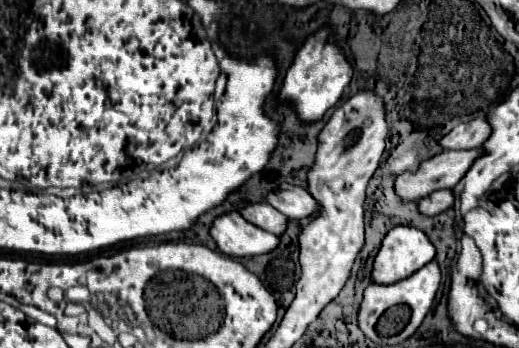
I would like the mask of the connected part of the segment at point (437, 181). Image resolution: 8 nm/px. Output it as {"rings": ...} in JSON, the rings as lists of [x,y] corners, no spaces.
{"rings":[[[478,148],[440,152],[424,160],[416,172],[398,176],[394,190],[404,202],[418,202],[436,190],[454,188],[454,184],[468,172],[474,158],[480,154],[482,150]]]}

